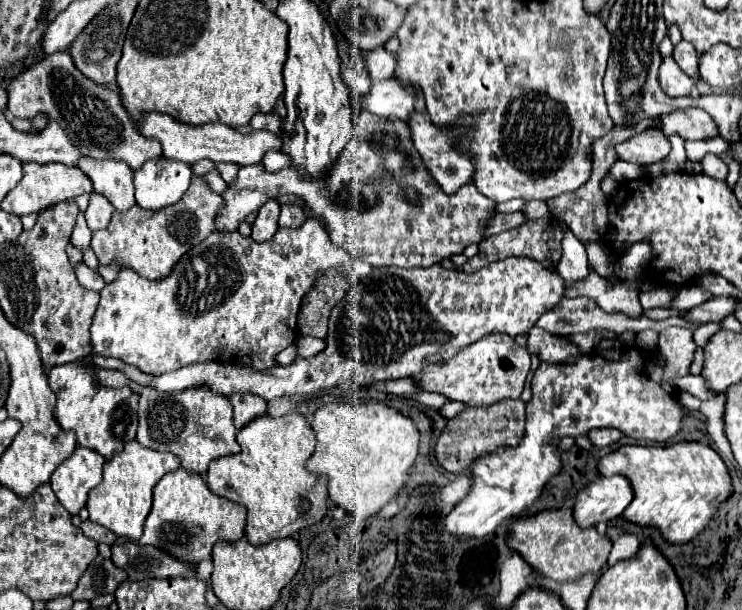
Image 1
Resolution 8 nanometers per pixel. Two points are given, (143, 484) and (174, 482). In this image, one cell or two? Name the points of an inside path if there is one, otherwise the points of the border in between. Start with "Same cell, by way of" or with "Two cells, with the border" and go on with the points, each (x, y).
Two cells, with the border (135, 541), (140, 539), (143, 532), (144, 522), (152, 507), (153, 491), (156, 484), (166, 474), (175, 472), (181, 467)

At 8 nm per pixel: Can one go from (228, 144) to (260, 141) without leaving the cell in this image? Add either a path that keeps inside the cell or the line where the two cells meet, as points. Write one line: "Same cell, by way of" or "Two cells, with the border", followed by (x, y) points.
Same cell, by way of (235, 145), (248, 152)

